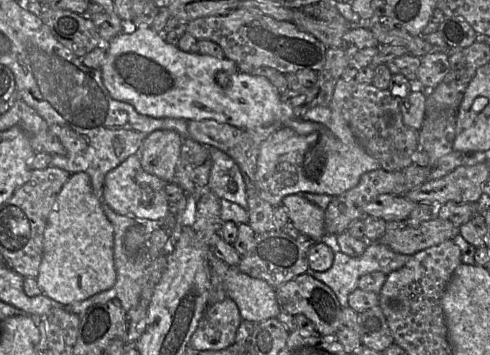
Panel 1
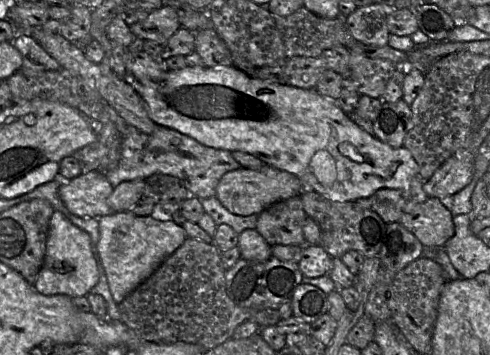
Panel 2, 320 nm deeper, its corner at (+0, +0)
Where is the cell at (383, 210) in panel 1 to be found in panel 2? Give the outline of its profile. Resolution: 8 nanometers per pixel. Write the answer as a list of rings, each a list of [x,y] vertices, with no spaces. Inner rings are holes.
[[[428,200],[405,215],[399,223],[414,234],[426,249],[443,248],[455,233],[453,214],[443,201]]]

